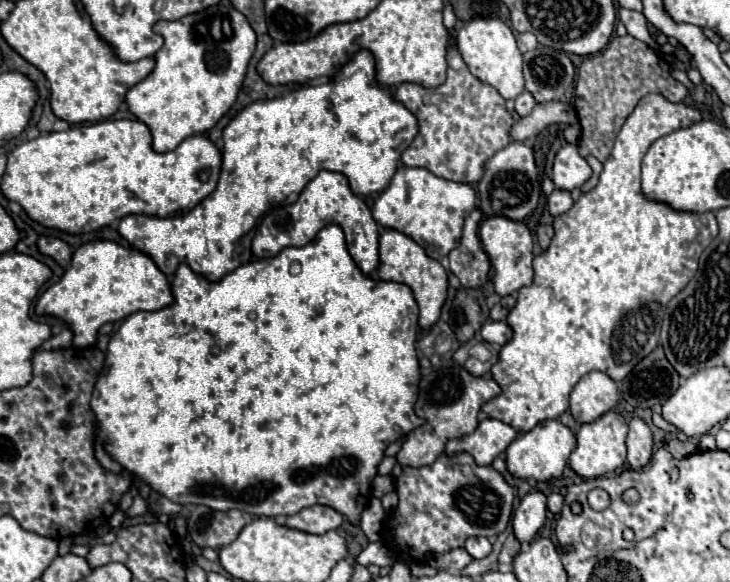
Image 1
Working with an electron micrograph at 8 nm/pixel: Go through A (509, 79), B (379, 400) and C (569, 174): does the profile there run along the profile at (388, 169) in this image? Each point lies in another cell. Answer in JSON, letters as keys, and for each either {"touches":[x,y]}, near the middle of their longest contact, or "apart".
{"A":"apart","B":{"touches":[204,275]},"C":"apart"}

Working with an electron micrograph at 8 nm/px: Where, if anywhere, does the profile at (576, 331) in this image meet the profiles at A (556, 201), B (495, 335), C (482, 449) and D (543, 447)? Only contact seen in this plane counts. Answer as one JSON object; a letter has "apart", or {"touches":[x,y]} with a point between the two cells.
{"A":{"touches":[565,211]},"B":{"touches":[511,334]},"C":{"touches":[501,422]},"D":{"touches":[537,424]}}

